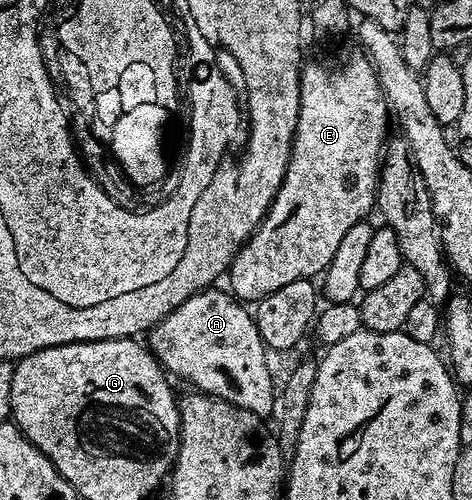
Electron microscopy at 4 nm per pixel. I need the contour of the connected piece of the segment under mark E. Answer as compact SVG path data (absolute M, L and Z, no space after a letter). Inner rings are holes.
M364 54L361 55L351 56L334 71L328 71L321 63L306 62L302 66L301 89L297 97L297 128L293 130L285 176L281 178L278 193L265 219L253 235L236 249L227 270L228 290L238 300L260 301L275 293L275 289L283 289L283 285L290 281L320 276L335 249L339 249L343 233L347 233L355 222L353 211L364 209L365 203L361 198L365 191L376 192L389 123L391 127L391 112L377 68Z

